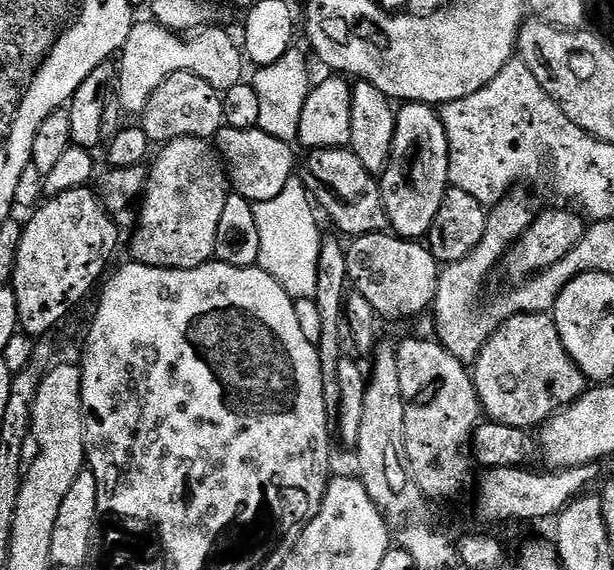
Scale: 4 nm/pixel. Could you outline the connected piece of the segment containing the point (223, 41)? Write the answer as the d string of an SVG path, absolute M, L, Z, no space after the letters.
M156 23L134 24L130 35L119 50L119 70L116 72L115 86L121 105L129 113L141 113L150 108L151 98L172 73L194 73L218 91L228 91L234 85L242 84L242 52L221 29L202 28L188 35L172 33Z

